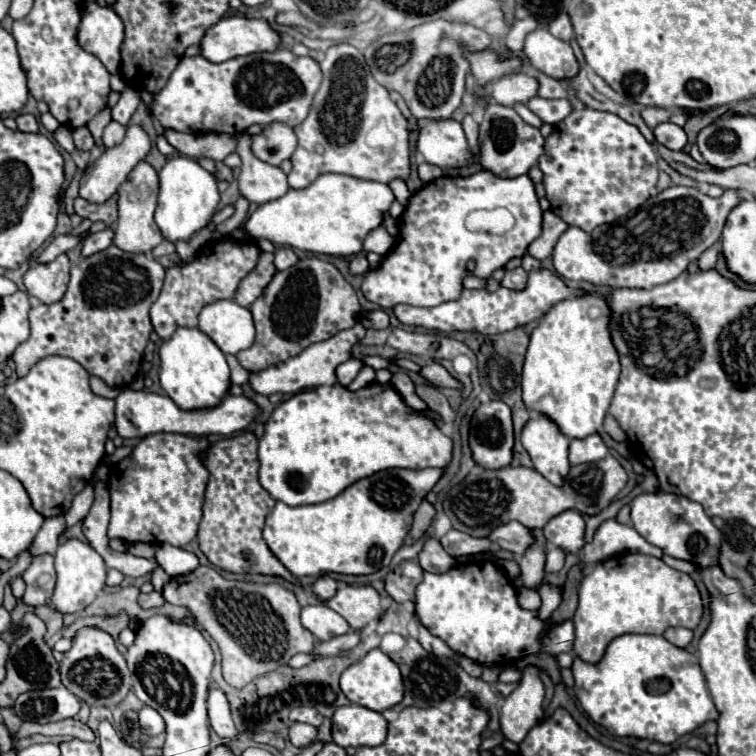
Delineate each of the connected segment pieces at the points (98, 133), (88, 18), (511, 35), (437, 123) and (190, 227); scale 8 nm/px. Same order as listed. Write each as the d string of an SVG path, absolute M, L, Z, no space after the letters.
M104 107L92 121L88 121L88 129L92 131L92 135L94 135L94 139L96 139L96 143L100 145L100 137L102 137L102 131L104 131L104 127L108 125L112 121L112 117L110 117L110 107Z
M90 1L82 7L82 23L78 31L80 45L94 53L112 75L120 73L120 47L124 43L124 23L114 9L100 7Z
M532 15L526 17L526 19L522 19L522 21L516 21L516 23L510 27L508 35L506 35L506 47L508 47L508 51L520 53L522 47L524 47L524 37L526 37L530 31L534 31L536 27L538 27L538 21L536 21Z
M432 119L432 121L418 121L420 135L418 135L418 151L426 159L442 169L456 169L468 163L470 149L466 143L466 135L462 125L454 119Z
M172 157L160 171L160 195L158 207L154 213L154 221L162 233L162 237L170 243L190 241L194 233L210 227L210 219L214 217L220 203L220 193L216 187L216 177L200 167L198 161L190 157Z

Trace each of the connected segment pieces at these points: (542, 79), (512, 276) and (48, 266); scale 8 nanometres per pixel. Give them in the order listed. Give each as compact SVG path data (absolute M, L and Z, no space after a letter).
M538 73L538 83L540 83L540 93L542 97L548 97L548 99L554 99L554 97L566 97L566 89L560 81L552 79L552 77L546 77L544 73Z
M516 267L516 269L510 269L510 271L504 273L502 285L508 287L508 289L524 289L526 277L528 277L528 273L522 267Z
M58 255L50 263L34 263L24 273L24 287L32 297L38 297L42 303L56 303L62 299L68 287L70 261L66 255Z

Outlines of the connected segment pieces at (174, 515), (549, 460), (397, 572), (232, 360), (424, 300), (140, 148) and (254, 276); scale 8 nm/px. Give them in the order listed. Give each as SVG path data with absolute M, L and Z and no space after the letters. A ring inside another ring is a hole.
M154 433L144 437L134 453L120 461L118 471L108 477L110 485L110 525L108 537L118 537L128 543L170 543L174 547L188 545L198 531L198 523L202 519L202 501L208 483L208 469L200 463L200 453L208 449L206 439L190 439L186 435L176 433Z
M532 415L522 431L522 445L538 473L554 485L564 485L564 477L572 467L568 461L570 439L566 439L548 417Z
M402 561L396 569L386 575L386 593L396 603L406 603L414 599L414 591L422 581L424 569L414 561Z
M228 355L226 357L228 359L228 365L230 365L230 371L232 371L232 383L234 385L246 385L248 383L248 377L250 377L250 373L236 361L236 357L232 357L232 355Z
M478 171L468 177L442 177L442 187L432 183L432 193L414 195L410 207L400 219L400 241L388 251L382 265L366 273L362 293L368 301L392 309L398 303L416 307L434 307L460 297L462 279L468 275L466 265L474 261L474 275L490 279L492 273L504 267L510 259L522 257L528 245L542 233L542 209L536 197L534 183L528 175L516 179L500 179L488 171ZM504 207L514 215L514 227L504 235L468 231L464 221L474 209Z
M128 125L126 127L126 137L120 145L114 145L106 149L100 159L84 173L84 179L80 181L80 197L84 197L90 203L104 203L108 197L112 197L118 187L126 181L128 173L134 169L136 163L140 163L152 149L148 133L142 129L142 125Z
M262 253L258 257L258 263L256 267L240 281L240 287L236 289L236 295L234 295L234 301L242 307L250 307L258 297L260 293L264 291L264 287L270 283L270 279L274 277L276 269L274 269L274 255L272 253Z

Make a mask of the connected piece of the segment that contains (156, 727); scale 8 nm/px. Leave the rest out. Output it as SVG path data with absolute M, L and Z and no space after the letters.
M144 707L140 709L138 713L138 723L140 723L140 729L144 735L158 735L164 731L164 719L160 717L160 713L156 713L156 709L152 707Z

